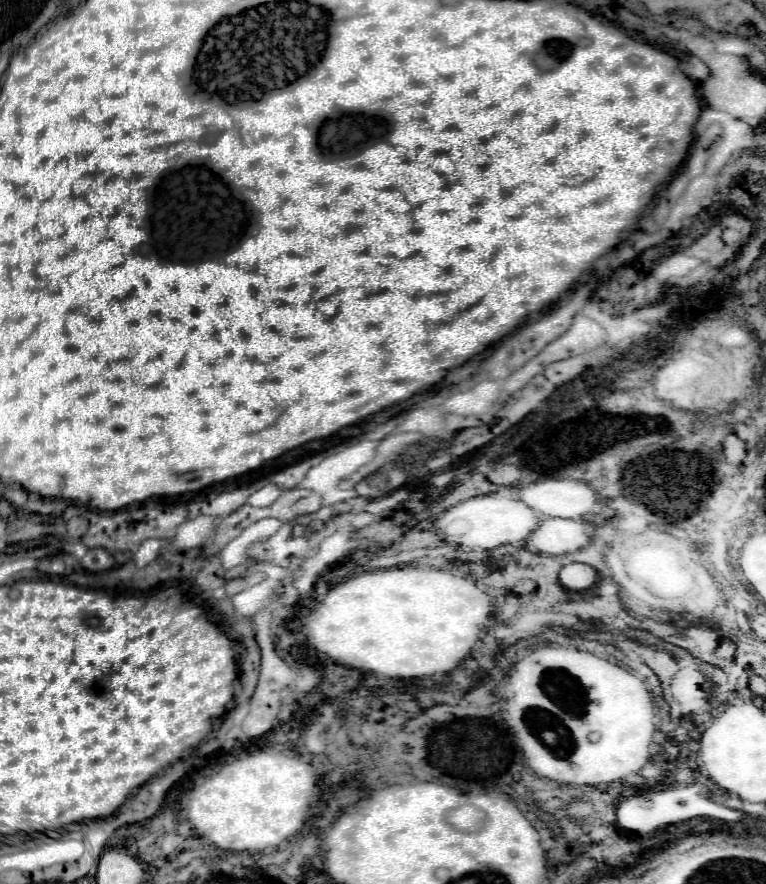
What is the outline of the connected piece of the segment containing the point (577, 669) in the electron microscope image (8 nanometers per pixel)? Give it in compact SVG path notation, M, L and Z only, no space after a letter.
M547 645L515 661L511 671L499 689L501 713L505 717L505 727L513 735L513 743L523 751L525 767L539 777L567 785L597 787L635 775L649 761L649 745L655 733L651 693L641 679L621 665L587 651Z

